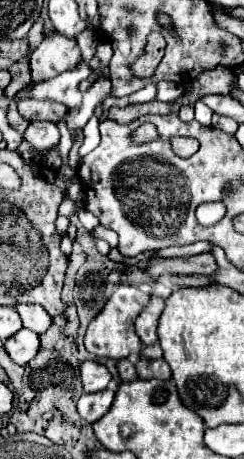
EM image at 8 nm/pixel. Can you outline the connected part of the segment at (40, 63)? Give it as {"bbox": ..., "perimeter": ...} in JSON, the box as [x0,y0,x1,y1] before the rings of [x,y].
{"bbox":[29,31,81,83],"perimeter":[[[49,31],[29,59],[33,81],[41,83],[49,77],[57,77],[63,71],[75,69],[79,59],[81,51],[77,47],[77,41],[69,41],[69,37],[59,37],[57,31]]]}

